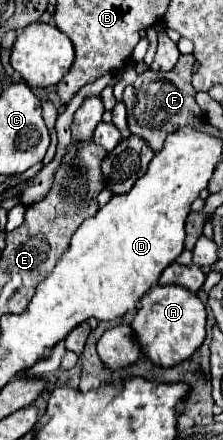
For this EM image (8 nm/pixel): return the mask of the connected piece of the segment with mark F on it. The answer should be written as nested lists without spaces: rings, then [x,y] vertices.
[[[181,55],[177,65],[167,73],[153,73],[145,71],[137,77],[135,83],[127,85],[123,91],[123,103],[127,103],[127,119],[129,119],[129,131],[133,135],[139,135],[147,139],[147,143],[159,151],[165,137],[181,127],[187,125],[201,125],[205,123],[203,113],[195,101],[195,89],[191,85],[191,67],[195,57],[193,55]]]

